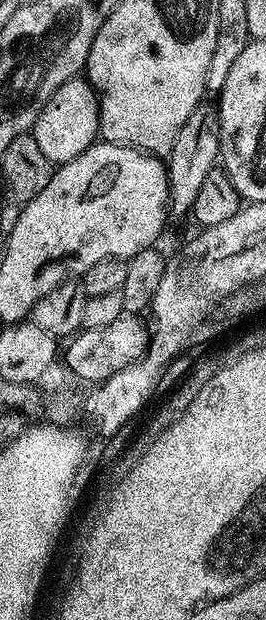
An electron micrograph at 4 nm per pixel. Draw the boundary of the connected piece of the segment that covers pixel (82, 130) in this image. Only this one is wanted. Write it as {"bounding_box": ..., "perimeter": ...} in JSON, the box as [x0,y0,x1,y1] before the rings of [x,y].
{"bounding_box":[33,79,99,166],"perimeter":[[[86,79],[65,82],[54,92],[35,120],[33,135],[37,146],[41,146],[41,154],[45,154],[45,158],[55,166],[68,164],[90,144],[96,143],[99,136],[99,103]]]}

